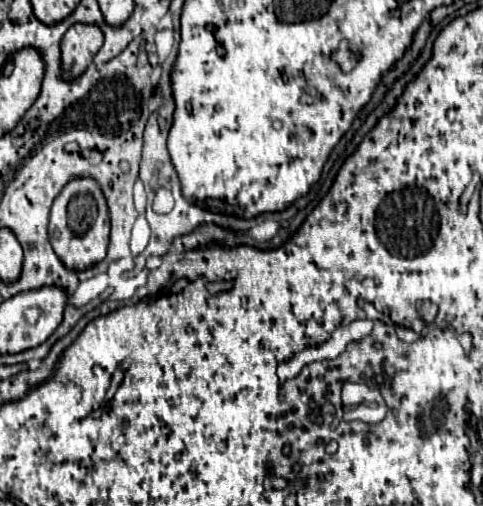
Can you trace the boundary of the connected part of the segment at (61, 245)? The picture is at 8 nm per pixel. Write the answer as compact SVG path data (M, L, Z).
M90 176L72 178L56 196L50 210L50 244L60 260L72 270L84 270L104 260L110 236L110 216L102 188Z

